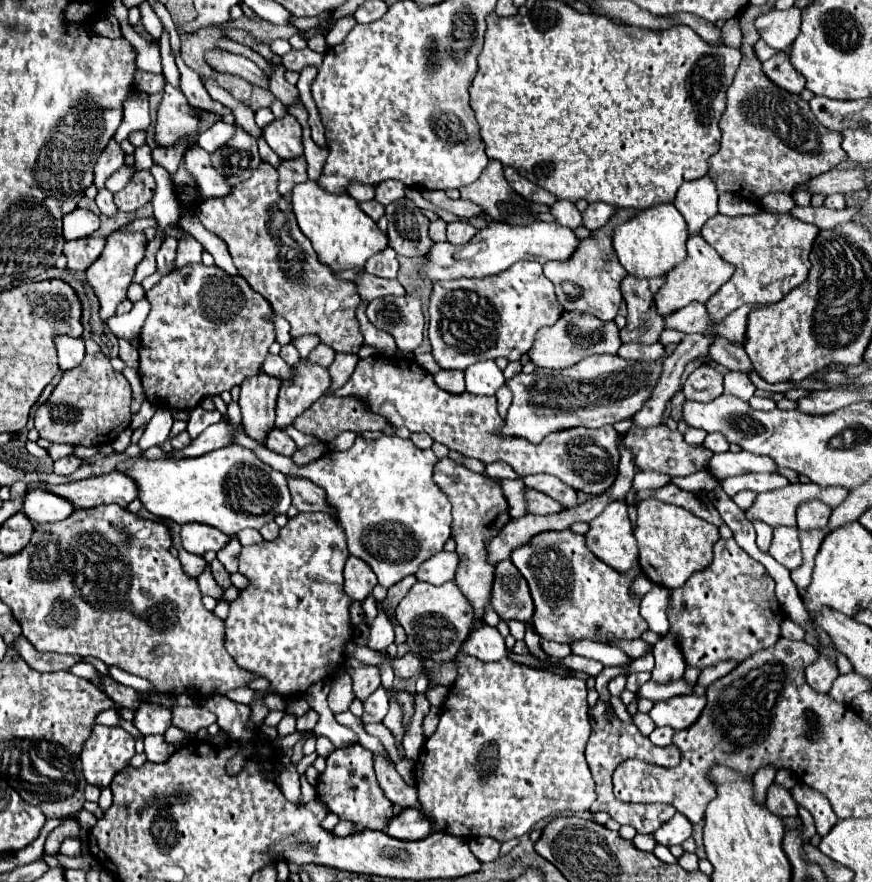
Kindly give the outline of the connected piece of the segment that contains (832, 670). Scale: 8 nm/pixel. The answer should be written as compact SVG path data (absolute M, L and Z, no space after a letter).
M822 653L816 663L806 667L806 683L818 693L828 693L836 677L838 677L836 665L830 663Z

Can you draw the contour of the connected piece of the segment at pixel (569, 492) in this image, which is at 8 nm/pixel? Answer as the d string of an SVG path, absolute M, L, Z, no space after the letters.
M372 355L360 359L348 383L334 395L360 395L366 399L374 413L384 415L394 427L408 427L416 433L424 431L436 443L444 443L446 447L460 451L468 457L476 457L486 465L492 461L504 461L518 473L518 477L522 477L526 487L534 487L550 495L566 509L578 505L576 491L602 495L614 483L618 473L620 433L612 425L598 429L572 427L568 431L556 431L546 435L546 439L542 439L542 443L538 445L522 437L506 439L498 433L498 429L502 429L504 419L498 415L496 397L470 395L468 391L462 395L450 395L448 391L440 391L440 387L434 383L434 377L428 371L422 371L422 367L418 367L418 363L408 357Z

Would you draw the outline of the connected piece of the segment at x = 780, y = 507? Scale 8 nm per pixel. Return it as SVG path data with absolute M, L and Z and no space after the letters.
M794 483L784 489L760 493L754 505L746 511L750 521L760 519L772 527L796 525L796 509L808 501L822 501L828 507L838 507L850 491L846 487L818 487L816 483Z

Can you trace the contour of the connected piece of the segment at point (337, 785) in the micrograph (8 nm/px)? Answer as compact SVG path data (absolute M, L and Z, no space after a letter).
M360 743L336 749L326 759L326 771L318 777L318 799L324 801L332 813L340 819L358 823L356 831L362 829L384 829L386 819L390 819L392 803L382 795L374 775L374 753L364 749Z

